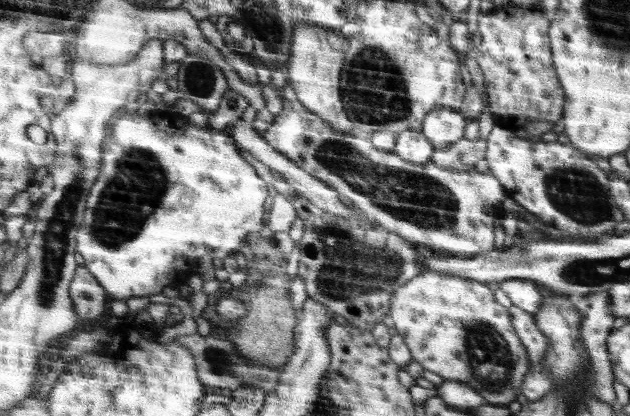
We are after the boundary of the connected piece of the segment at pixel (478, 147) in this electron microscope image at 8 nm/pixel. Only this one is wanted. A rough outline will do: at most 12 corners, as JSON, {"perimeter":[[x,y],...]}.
{"perimeter":[[463,137],[434,147],[430,161],[469,171],[485,159],[487,140]]}

